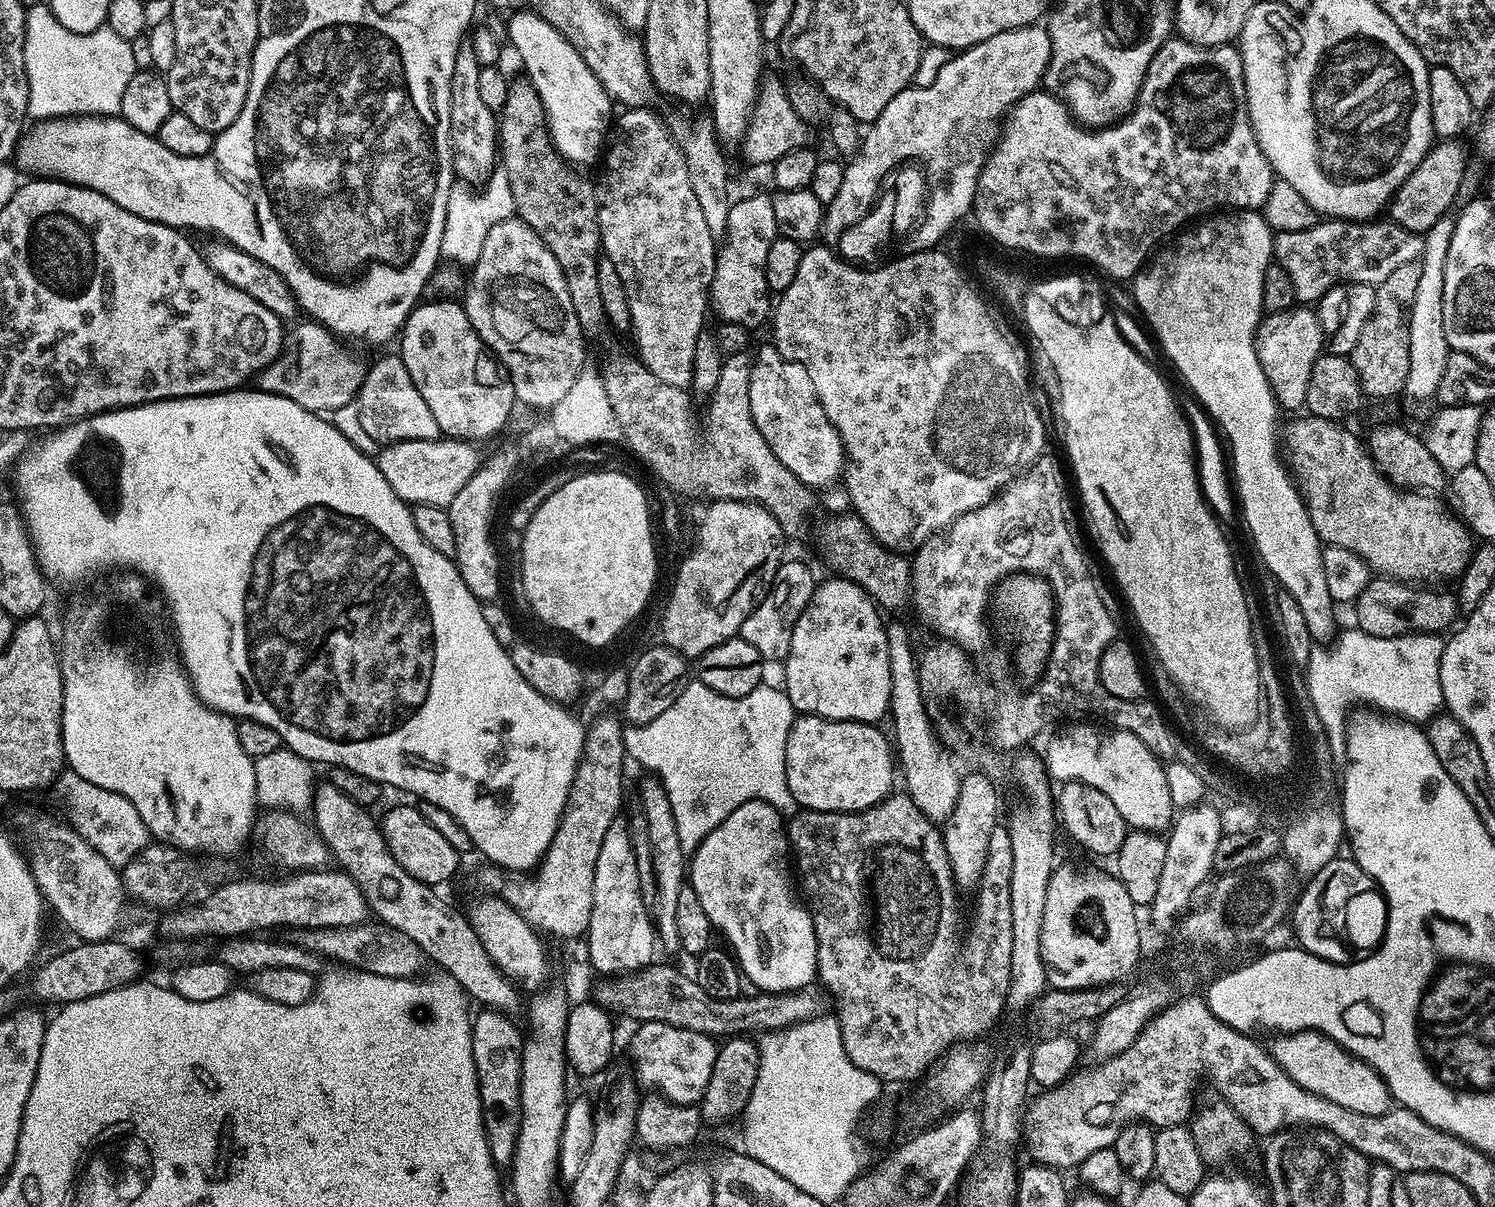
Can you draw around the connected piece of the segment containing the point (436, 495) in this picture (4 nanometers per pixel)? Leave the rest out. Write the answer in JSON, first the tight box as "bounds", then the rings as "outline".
{"bounds":[375,438,482,508],"outline":[[[441,438],[438,440],[399,440],[397,444],[385,444],[375,457],[382,478],[398,494],[398,498],[414,504],[433,504],[439,508],[454,502],[454,494],[470,482],[481,466],[482,455],[475,443],[467,440]]]}

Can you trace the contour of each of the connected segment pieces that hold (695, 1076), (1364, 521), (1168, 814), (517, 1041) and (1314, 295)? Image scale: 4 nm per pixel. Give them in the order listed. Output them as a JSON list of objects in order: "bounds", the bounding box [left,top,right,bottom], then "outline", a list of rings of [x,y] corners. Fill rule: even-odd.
[{"bounds":[632,1021,717,1105],"outline":[[[643,1021],[632,1036],[632,1064],[636,1083],[641,1089],[659,1094],[671,1104],[699,1105],[704,1097],[710,1070],[714,1070],[717,1041],[701,1032],[676,1028],[666,1022]]]},{"bounds":[1282,414,1474,582],"outline":[[[1311,414],[1305,415],[1305,417],[1305,420],[1294,421],[1289,428],[1287,425],[1286,431],[1282,436],[1282,448],[1286,453],[1286,463],[1289,469],[1294,470],[1294,476],[1298,481],[1300,494],[1304,497],[1304,505],[1308,507],[1310,522],[1314,526],[1316,533],[1319,534],[1321,541],[1323,541],[1325,545],[1334,548],[1345,548],[1351,552],[1357,552],[1373,573],[1379,574],[1384,578],[1402,580],[1405,582],[1432,582],[1428,580],[1448,580],[1451,576],[1453,576],[1453,578],[1461,577],[1474,551],[1474,537],[1472,533],[1468,531],[1463,519],[1456,517],[1455,520],[1455,518],[1436,501],[1437,497],[1435,495],[1425,494],[1415,490],[1401,490],[1397,488],[1396,485],[1390,483],[1388,478],[1380,473],[1380,469],[1376,467],[1376,463],[1372,460],[1372,457],[1368,455],[1368,449],[1362,443],[1361,437],[1359,440],[1354,433],[1347,432],[1346,429],[1340,428],[1344,426],[1341,426],[1337,421],[1323,420]]]},{"bounds":[1046,723,1174,833],"outline":[[[1077,723],[1077,728],[1072,728],[1069,732],[1060,732],[1049,742],[1048,756],[1046,755],[1049,777],[1056,782],[1081,780],[1083,784],[1102,790],[1102,794],[1106,794],[1106,798],[1110,798],[1110,802],[1118,806],[1118,814],[1122,814],[1129,829],[1155,833],[1167,829],[1174,819],[1174,809],[1170,798],[1170,786],[1166,786],[1165,765],[1161,757],[1156,756],[1142,742],[1138,742],[1134,734],[1119,730],[1103,732],[1100,728],[1087,728],[1084,724],[1087,723]]]},{"bounds":[472,1010,526,1166],"outline":[[[480,1010],[472,1020],[472,1053],[484,1115],[484,1133],[497,1166],[511,1165],[516,1154],[518,1130],[522,1126],[520,1062],[526,1040],[508,1020],[511,1019],[505,1013],[495,1010]]]},{"bounds":[1272,218,1424,306],"outline":[[[1324,218],[1310,230],[1290,230],[1275,233],[1272,242],[1275,263],[1279,264],[1286,274],[1290,274],[1290,282],[1294,282],[1296,299],[1301,305],[1312,306],[1319,302],[1330,289],[1337,284],[1370,284],[1379,286],[1398,270],[1398,266],[1419,261],[1424,255],[1424,241],[1415,232],[1407,232],[1401,224],[1385,222],[1353,222]]]}]

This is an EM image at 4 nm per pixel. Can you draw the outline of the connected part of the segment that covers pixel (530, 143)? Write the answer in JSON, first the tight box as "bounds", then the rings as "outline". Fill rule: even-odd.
{"bounds":[498,79,605,338],"outline":[[[513,79],[508,86],[508,97],[506,98],[506,106],[498,113],[498,156],[502,161],[502,167],[506,170],[506,174],[510,178],[510,190],[514,190],[514,206],[516,207],[516,216],[522,222],[526,222],[526,226],[530,226],[534,230],[534,234],[538,234],[538,238],[542,238],[542,242],[550,250],[550,254],[554,254],[554,258],[558,258],[558,266],[562,266],[562,274],[566,278],[566,286],[570,290],[570,300],[574,302],[574,310],[578,314],[578,322],[584,328],[585,337],[592,338],[592,335],[599,330],[600,324],[605,323],[604,307],[602,306],[602,298],[598,295],[598,260],[602,255],[601,238],[599,232],[599,216],[596,209],[596,190],[593,181],[583,180],[579,176],[575,167],[569,166],[565,161],[561,160],[556,153],[556,147],[552,144],[552,137],[548,134],[548,126],[544,118],[544,107],[538,98],[538,94],[534,90],[534,86],[528,83],[527,79]]]}

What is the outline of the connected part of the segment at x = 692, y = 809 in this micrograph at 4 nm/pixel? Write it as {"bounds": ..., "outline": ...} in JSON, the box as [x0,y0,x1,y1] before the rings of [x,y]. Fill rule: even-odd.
{"bounds":[624,682,797,852],"outline":[[[699,682],[689,683],[681,692],[679,698],[672,703],[670,710],[658,714],[649,724],[634,724],[625,727],[624,750],[629,757],[632,756],[644,768],[649,768],[651,775],[664,785],[666,794],[670,798],[670,806],[674,810],[674,823],[678,825],[678,838],[686,852],[695,851],[696,847],[704,841],[706,834],[714,830],[738,806],[751,800],[761,800],[774,806],[782,814],[793,813],[797,809],[796,799],[790,794],[786,781],[785,754],[786,738],[796,717],[796,711],[789,700],[788,693],[781,687],[767,688],[761,686],[750,690],[745,696],[723,696],[710,690],[705,684]],[[718,714],[728,716],[728,724],[732,736],[724,740],[720,746],[712,742],[712,718]],[[712,756],[726,756],[728,760],[710,760]]]}

